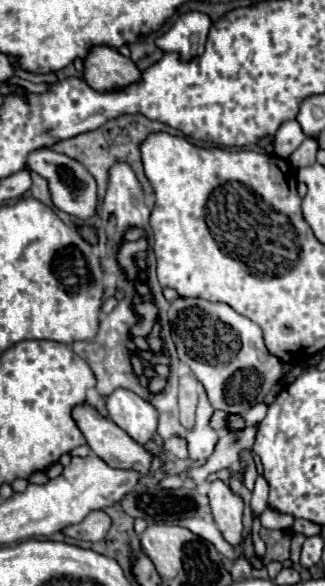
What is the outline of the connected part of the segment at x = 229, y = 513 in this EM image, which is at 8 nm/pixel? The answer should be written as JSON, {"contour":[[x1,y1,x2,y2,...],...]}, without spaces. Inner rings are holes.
{"contour":[[222,481,210,483,208,497,212,505,212,515,220,533,232,547,238,547,242,543,242,529,244,529,242,527,242,499,236,497,230,491,230,487,226,487]]}

